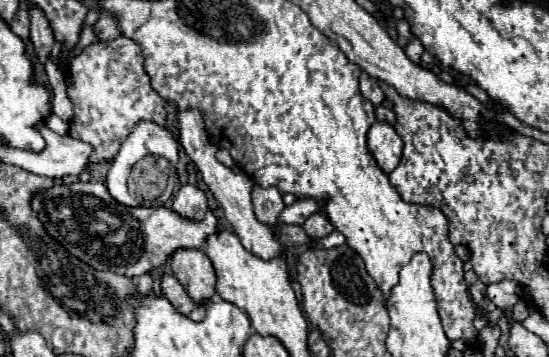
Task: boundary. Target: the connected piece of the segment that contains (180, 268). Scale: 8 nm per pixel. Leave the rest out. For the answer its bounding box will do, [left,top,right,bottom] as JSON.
[170,250,216,304]

